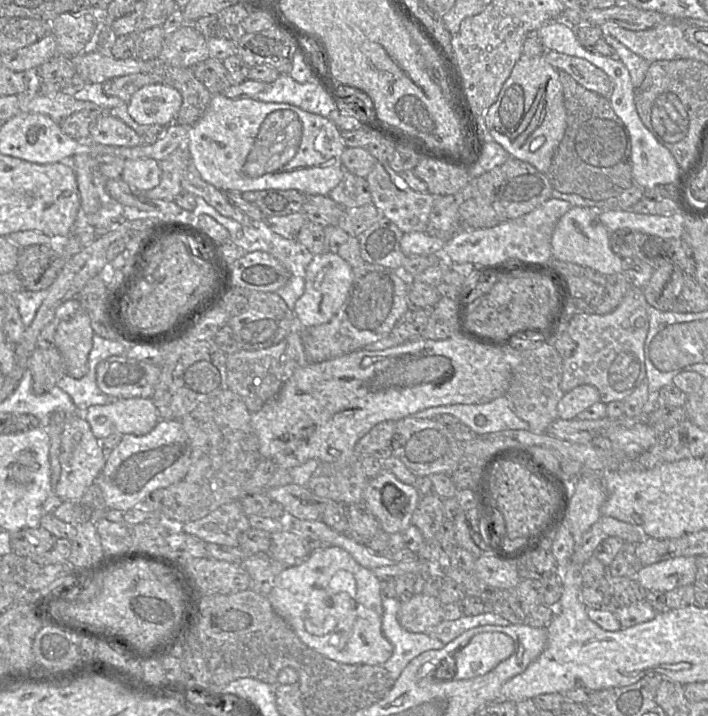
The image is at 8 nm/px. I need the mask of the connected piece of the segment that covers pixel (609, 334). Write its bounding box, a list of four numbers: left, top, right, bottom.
[560,287,649,404]

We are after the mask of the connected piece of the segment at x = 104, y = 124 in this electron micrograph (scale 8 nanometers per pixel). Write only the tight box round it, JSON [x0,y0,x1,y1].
[89,112,142,147]

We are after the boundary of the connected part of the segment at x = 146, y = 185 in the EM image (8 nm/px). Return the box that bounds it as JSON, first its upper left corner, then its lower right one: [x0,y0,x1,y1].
[121,158,161,191]

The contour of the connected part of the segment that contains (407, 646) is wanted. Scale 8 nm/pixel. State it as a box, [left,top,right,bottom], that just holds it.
[382,594,444,680]

